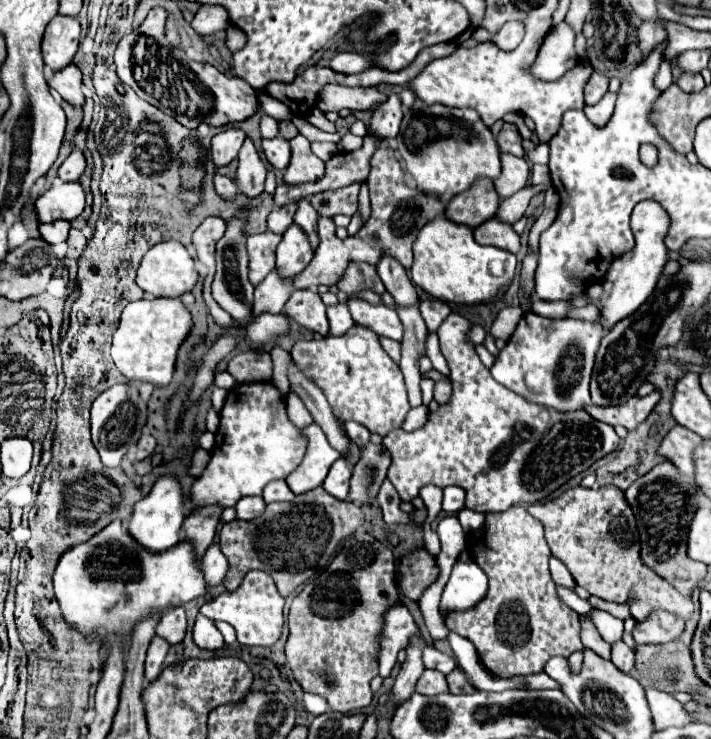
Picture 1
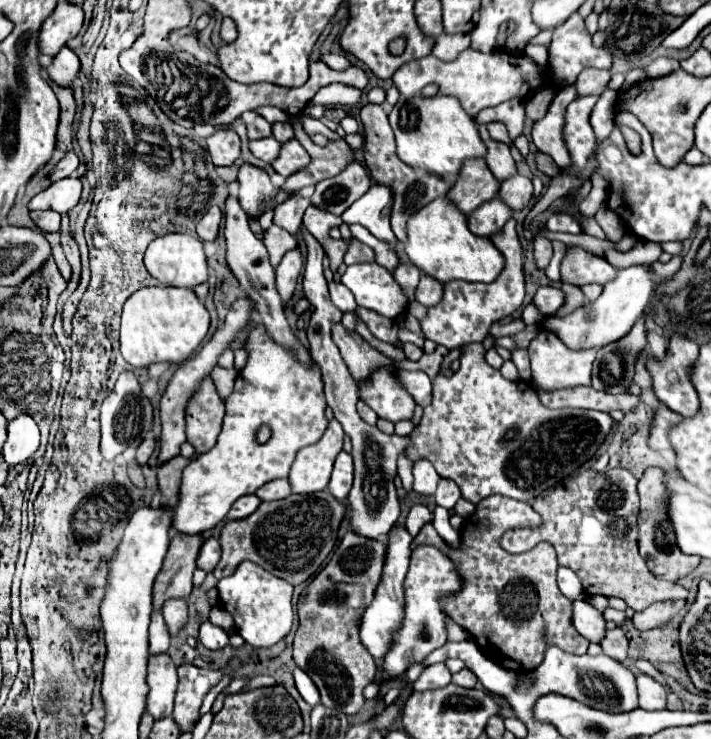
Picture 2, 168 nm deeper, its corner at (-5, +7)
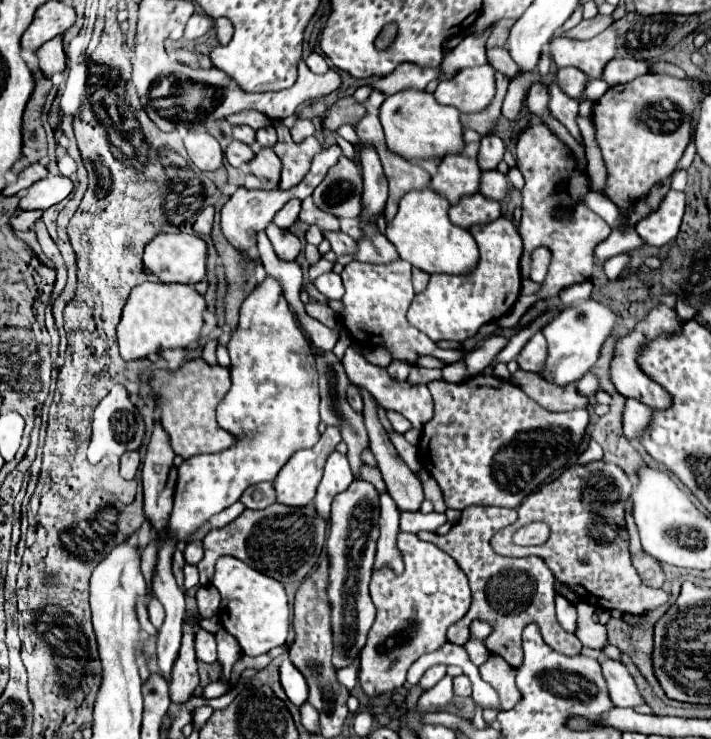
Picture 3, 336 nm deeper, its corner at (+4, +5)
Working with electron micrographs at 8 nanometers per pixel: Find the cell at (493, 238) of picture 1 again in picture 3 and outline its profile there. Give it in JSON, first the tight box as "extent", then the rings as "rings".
{"extent":[450,195,502,229],"rings":[[[468,195],[462,197],[458,205],[450,207],[450,221],[462,229],[470,229],[474,225],[484,225],[496,221],[502,211],[498,201],[490,201],[484,195]]]}

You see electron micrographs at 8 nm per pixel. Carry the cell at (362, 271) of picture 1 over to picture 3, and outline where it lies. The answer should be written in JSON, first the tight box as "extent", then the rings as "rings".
{"extent":[324,231,358,257],"rings":[[[328,231],[328,233],[324,233],[324,237],[330,241],[332,251],[336,253],[336,257],[354,255],[358,251],[358,243],[352,237],[348,237],[346,233],[342,233],[342,231],[338,231],[338,233],[330,233]]]}

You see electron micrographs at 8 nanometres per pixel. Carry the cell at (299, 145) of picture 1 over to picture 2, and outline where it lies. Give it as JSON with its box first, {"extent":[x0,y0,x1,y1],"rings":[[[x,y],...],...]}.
{"extent":[271,139,311,177],"rings":[[[291,139],[291,141],[287,141],[287,143],[281,145],[279,157],[271,163],[271,167],[273,167],[279,175],[289,177],[289,175],[293,175],[295,171],[303,169],[309,161],[311,161],[311,159],[309,159],[307,151],[299,145],[299,141]]]}

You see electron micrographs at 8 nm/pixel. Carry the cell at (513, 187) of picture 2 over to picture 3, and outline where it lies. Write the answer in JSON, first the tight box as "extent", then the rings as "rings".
{"extent":[480,171,508,201],"rings":[[[486,171],[482,175],[482,183],[480,183],[480,193],[486,199],[492,201],[502,201],[508,193],[508,177],[502,175],[500,171]]]}

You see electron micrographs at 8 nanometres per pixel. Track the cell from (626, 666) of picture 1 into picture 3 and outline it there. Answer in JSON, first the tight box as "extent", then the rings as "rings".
{"extent":[576,601,608,649],"rings":[[[580,601],[576,605],[578,609],[578,631],[576,637],[582,641],[584,647],[592,647],[592,649],[604,649],[608,645],[608,637],[606,637],[606,627],[596,623],[593,619],[595,607],[585,601]]]}

